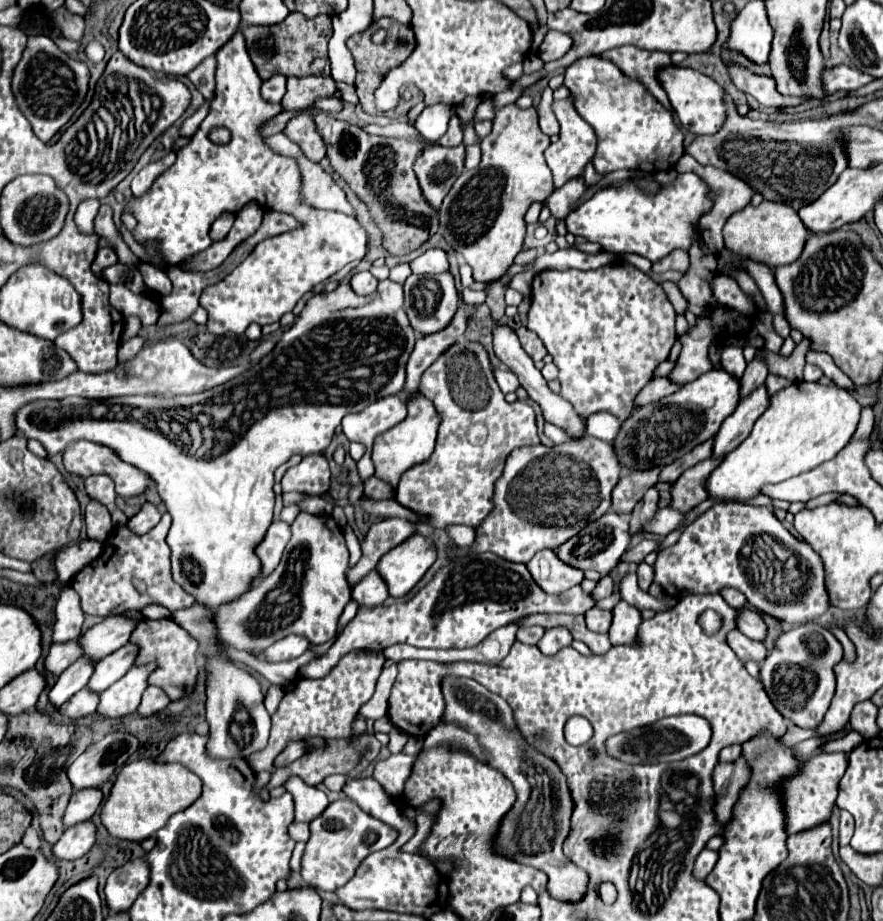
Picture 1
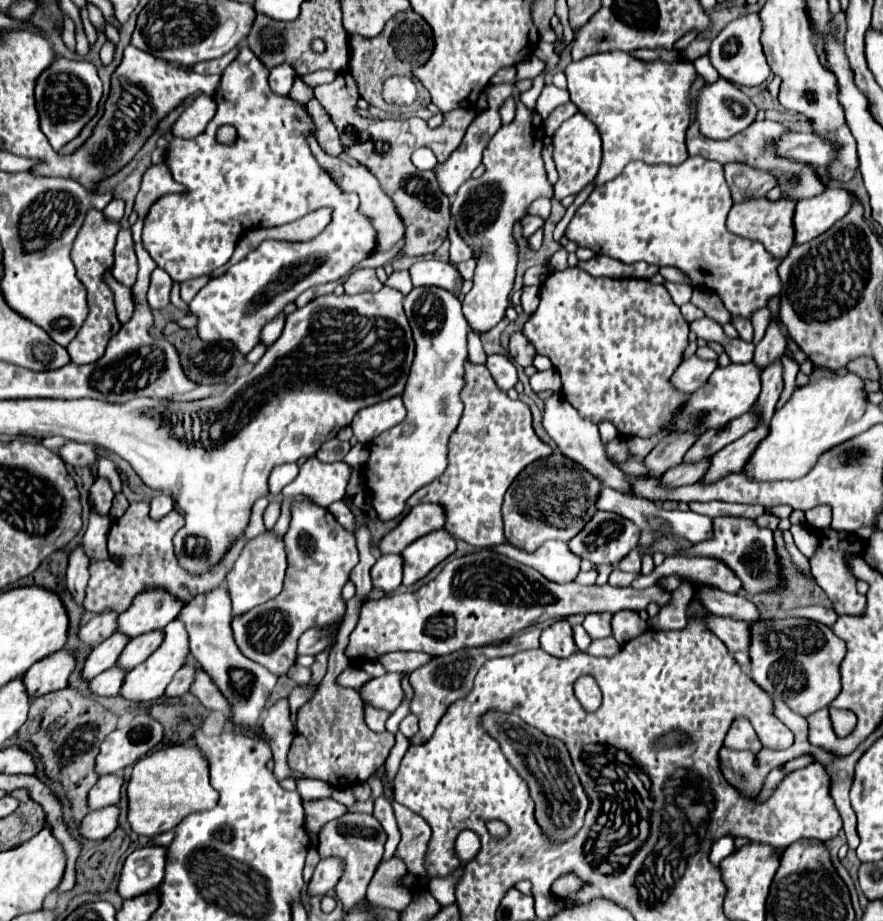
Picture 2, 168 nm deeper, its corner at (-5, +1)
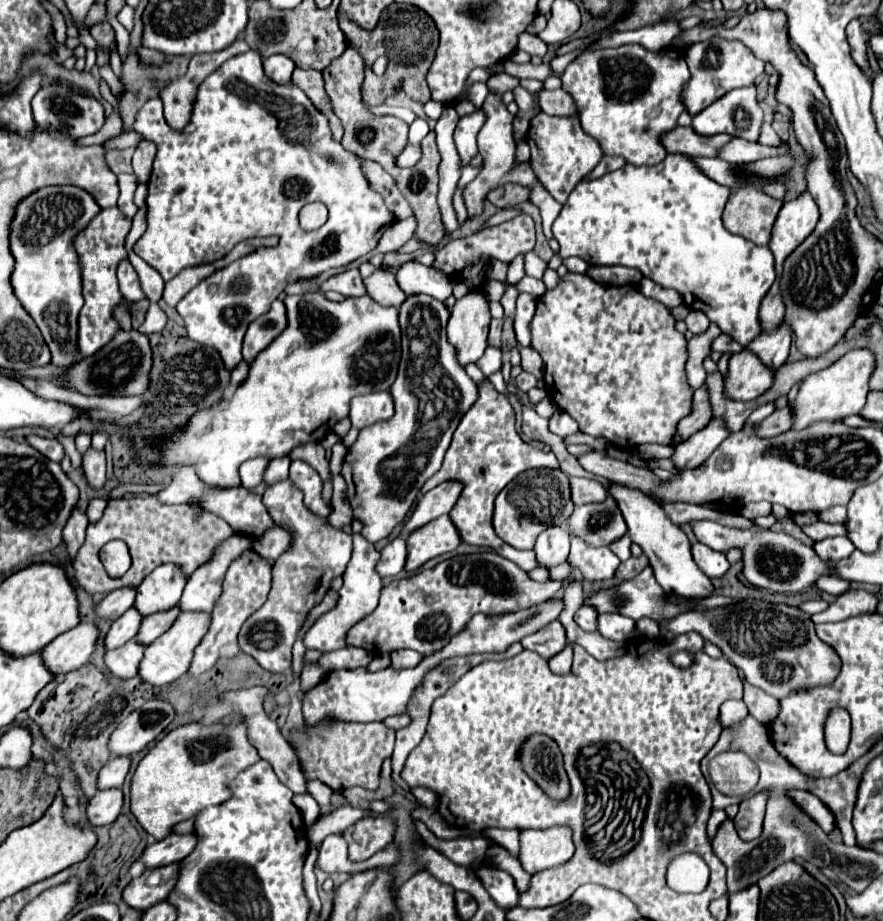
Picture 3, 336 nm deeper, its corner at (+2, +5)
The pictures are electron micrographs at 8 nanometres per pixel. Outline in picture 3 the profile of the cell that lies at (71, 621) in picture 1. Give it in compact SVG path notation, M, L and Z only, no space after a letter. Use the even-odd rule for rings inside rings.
M74 508L74 512L70 514L66 526L64 526L64 540L68 544L68 554L70 558L74 558L78 554L78 548L84 542L86 536L86 526L88 526L88 518L84 512L80 512L78 508Z

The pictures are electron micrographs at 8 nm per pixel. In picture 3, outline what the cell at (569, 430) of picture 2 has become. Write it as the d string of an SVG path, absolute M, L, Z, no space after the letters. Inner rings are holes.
M612 484L610 490L612 498L618 502L622 516L628 524L628 536L634 544L642 548L646 558L650 560L650 566L654 570L656 582L664 588L664 592L684 598L704 598L712 594L710 578L696 566L690 554L690 542L688 536L680 530L680 526L672 524L670 518L664 514L662 506L654 502L650 496L646 496L640 490L626 488L622 484Z

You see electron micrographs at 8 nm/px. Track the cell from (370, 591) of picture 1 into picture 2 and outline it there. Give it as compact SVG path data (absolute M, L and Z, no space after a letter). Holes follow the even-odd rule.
M399 554L381 556L371 570L373 588L385 594L391 594L401 586L401 576L403 576L403 558Z

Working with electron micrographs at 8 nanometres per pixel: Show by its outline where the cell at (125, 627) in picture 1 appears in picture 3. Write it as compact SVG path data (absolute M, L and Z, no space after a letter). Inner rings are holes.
M162 564L142 580L142 584L138 586L134 606L144 616L160 610L170 610L180 602L186 580L188 578L186 574L182 574L180 566Z

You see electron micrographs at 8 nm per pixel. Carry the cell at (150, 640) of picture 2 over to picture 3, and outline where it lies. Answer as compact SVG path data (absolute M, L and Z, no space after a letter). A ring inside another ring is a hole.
M174 606L174 608L170 608L170 610L162 610L162 612L158 612L158 614L150 614L150 616L146 616L144 620L142 620L142 626L140 626L140 632L138 632L138 636L136 636L136 640L140 642L140 644L152 644L158 636L162 636L172 624L174 624L174 620L178 618L178 614L180 614L182 610L178 608L178 606Z

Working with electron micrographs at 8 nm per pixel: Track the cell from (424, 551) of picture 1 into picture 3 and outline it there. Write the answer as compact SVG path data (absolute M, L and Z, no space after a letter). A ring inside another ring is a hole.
M448 514L424 524L422 528L414 530L408 536L406 570L408 572L418 570L430 558L456 550L460 542L462 542L462 538L458 538L458 530L450 522Z

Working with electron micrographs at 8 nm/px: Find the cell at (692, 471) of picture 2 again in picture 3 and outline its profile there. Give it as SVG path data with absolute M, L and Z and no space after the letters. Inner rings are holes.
M712 418L706 428L702 428L694 436L690 436L686 442L682 442L680 446L676 446L676 454L674 454L672 462L680 470L698 468L720 446L720 442L728 434L730 432L726 428L724 418Z

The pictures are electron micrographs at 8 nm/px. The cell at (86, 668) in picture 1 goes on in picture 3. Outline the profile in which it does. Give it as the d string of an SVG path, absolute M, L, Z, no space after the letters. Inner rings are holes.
M134 606L126 614L122 614L122 618L114 620L112 628L106 636L106 642L104 642L106 650L114 650L114 648L122 646L124 642L132 640L138 634L140 622L142 622L142 614L138 614L138 610Z

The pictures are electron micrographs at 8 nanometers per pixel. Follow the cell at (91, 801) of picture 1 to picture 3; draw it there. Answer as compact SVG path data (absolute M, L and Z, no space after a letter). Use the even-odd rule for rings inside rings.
M118 756L118 758L112 758L98 774L98 788L100 790L106 790L106 788L120 788L124 784L124 778L130 770L130 764L132 764L132 758L130 756Z

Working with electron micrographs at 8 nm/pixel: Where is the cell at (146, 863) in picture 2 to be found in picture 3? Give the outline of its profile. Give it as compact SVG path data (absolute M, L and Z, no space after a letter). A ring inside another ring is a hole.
M170 834L164 840L150 844L138 862L146 864L146 868L158 868L172 862L180 862L182 858L186 858L186 854L190 854L190 850L194 850L196 840L198 840L196 834L182 834L182 836Z

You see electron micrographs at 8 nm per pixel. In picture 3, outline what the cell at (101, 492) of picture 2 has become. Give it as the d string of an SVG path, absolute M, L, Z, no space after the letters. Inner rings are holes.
M90 446L90 450L86 450L86 454L82 456L82 468L84 468L92 488L102 488L104 486L104 482L106 482L106 458L104 458L104 452L94 450Z

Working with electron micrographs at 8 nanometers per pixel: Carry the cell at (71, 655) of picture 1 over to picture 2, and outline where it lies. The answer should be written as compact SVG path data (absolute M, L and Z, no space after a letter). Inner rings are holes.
M111 612L93 616L85 626L81 626L81 630L77 634L79 642L85 648L95 648L97 644L107 640L115 632L115 628L117 628L115 620L117 620L117 614L111 614Z

